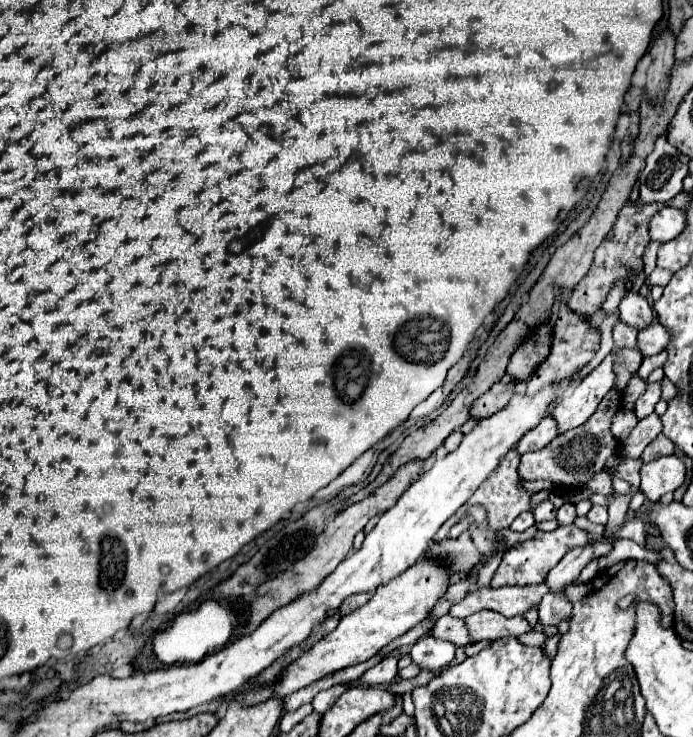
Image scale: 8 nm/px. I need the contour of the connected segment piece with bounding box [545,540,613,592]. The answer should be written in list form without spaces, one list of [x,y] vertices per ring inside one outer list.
[[[595,540],[593,544],[587,542],[587,546],[583,548],[573,548],[569,550],[561,562],[549,572],[549,578],[547,578],[547,586],[549,590],[563,590],[565,586],[569,586],[573,582],[573,578],[579,576],[579,572],[593,560],[593,558],[601,558],[601,556],[607,556],[609,552],[613,550],[613,542],[609,540]]]

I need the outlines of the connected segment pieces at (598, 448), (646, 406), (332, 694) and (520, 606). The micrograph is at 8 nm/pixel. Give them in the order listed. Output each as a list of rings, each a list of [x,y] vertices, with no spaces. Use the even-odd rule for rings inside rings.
[[[613,388],[603,402],[597,406],[595,414],[579,428],[569,430],[569,434],[561,434],[555,440],[549,442],[549,446],[537,450],[537,452],[527,452],[521,456],[521,476],[525,480],[549,480],[553,484],[561,484],[567,488],[577,488],[583,486],[593,474],[601,472],[605,468],[605,460],[613,456],[619,450],[617,438],[611,434],[611,418],[615,412],[621,408],[621,396]]]
[[[647,382],[645,392],[637,398],[635,402],[635,416],[637,420],[643,420],[645,416],[649,416],[655,408],[655,404],[661,398],[661,382]]]
[[[333,686],[329,690],[323,690],[319,692],[315,698],[313,698],[313,710],[317,714],[325,714],[325,710],[329,710],[333,706],[333,702],[343,694],[343,690],[347,690],[349,686]]]
[[[501,586],[501,588],[477,588],[471,590],[461,602],[453,604],[449,614],[455,618],[467,618],[483,608],[495,610],[505,616],[517,616],[525,614],[529,608],[537,606],[545,594],[547,586],[523,586],[523,588],[513,588],[513,586]]]

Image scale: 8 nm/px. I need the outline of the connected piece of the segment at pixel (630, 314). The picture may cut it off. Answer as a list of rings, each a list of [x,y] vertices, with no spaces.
[[[627,290],[619,304],[619,318],[621,322],[635,326],[637,330],[645,328],[653,320],[653,308],[649,306],[647,298],[643,298],[639,292]]]

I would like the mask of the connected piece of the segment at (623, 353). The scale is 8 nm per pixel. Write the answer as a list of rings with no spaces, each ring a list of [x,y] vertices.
[[[617,348],[615,352],[617,352],[617,360],[615,360],[615,376],[617,376],[615,388],[619,390],[623,398],[631,376],[637,374],[639,366],[643,362],[643,356],[635,348]]]

